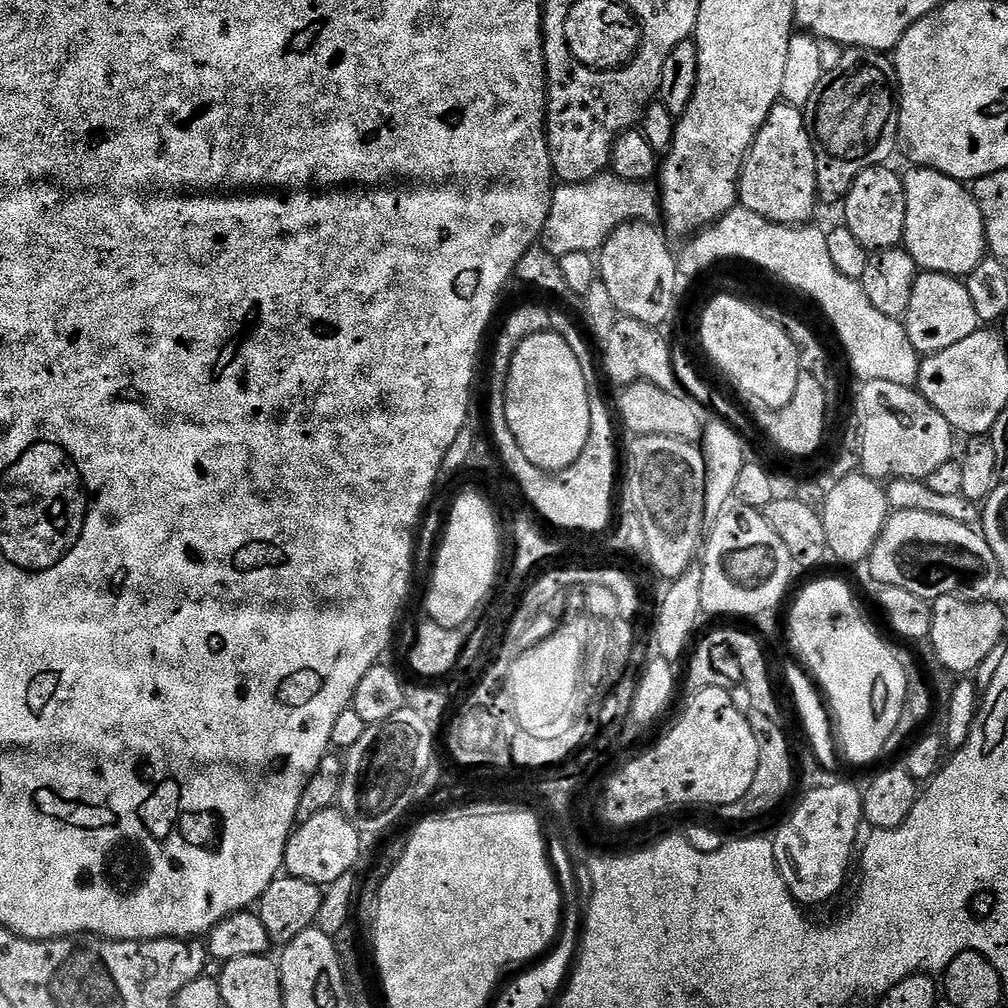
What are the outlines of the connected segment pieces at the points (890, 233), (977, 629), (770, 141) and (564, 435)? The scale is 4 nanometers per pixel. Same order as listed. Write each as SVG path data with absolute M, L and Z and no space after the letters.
M881 166L879 168L867 168L862 170L862 174L856 176L854 186L850 186L848 195L842 201L842 209L844 208L844 220L842 220L843 227L850 230L850 234L854 234L854 238L858 238L858 242L862 242L862 246L866 246L869 253L881 252L887 248L899 248L904 243L904 231L906 230L906 190L904 189L903 175L898 171L895 172L892 166Z
M960 594L939 596L931 601L932 635L930 645L940 664L952 672L972 674L1004 637L1004 612L991 599L969 600Z
M778 102L770 110L762 130L754 138L744 160L744 169L740 171L739 207L750 210L762 218L772 220L776 224L807 224L813 218L818 205L816 194L816 155L812 139L808 133L808 124L804 120L803 111L792 104Z
M551 330L539 332L530 338L526 338L518 346L518 350L514 350L514 358L508 367L508 380L504 384L504 409L506 410L506 422L518 442L522 454L526 454L526 458L530 458L530 462L534 466L538 466L543 472L560 472L577 460L582 454L590 434L590 398L586 390L586 377L582 375L582 366L578 366L578 357L574 355L574 350L570 350L570 346L566 343L566 338L562 338L557 332Z

